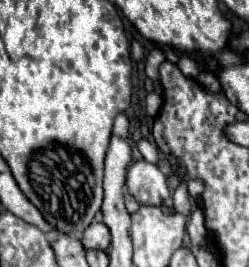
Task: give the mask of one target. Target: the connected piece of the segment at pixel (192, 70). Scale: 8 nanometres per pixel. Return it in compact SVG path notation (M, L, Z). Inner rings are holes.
M181 56L181 60L177 62L177 66L179 66L181 72L183 72L185 76L189 76L189 78L197 78L197 74L199 74L197 62L195 62L193 58L189 58L189 56Z

